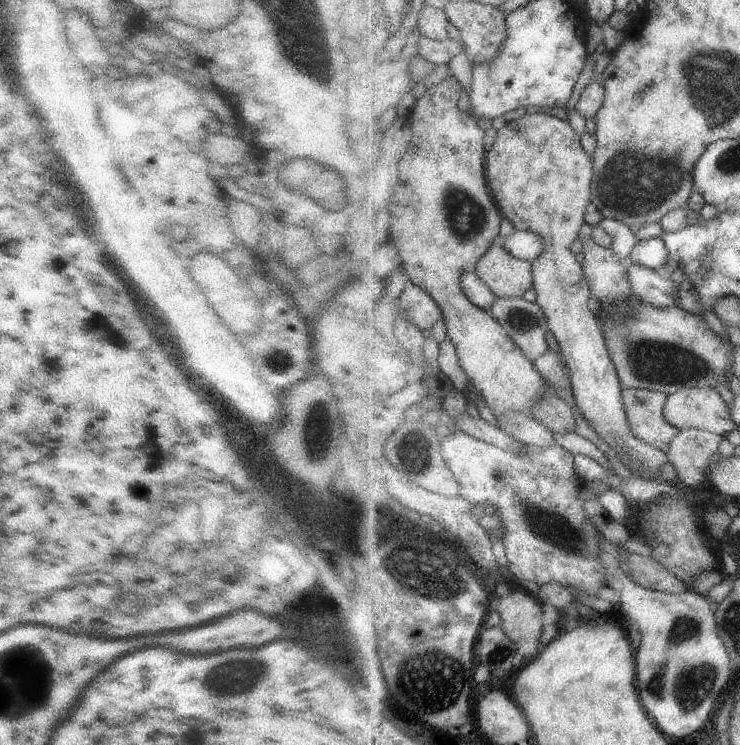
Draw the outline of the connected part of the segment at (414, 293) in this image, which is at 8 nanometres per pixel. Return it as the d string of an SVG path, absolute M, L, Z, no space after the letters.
M404 284L399 298L399 310L407 321L415 322L423 331L444 320L443 310L436 299L421 286Z

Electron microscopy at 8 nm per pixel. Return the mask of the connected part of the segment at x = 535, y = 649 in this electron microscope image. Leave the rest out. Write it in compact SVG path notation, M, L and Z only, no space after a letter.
M524 590L500 596L492 602L492 608L503 616L501 627L518 644L518 650L526 662L534 660L543 649L541 639L544 622L544 603L536 594Z

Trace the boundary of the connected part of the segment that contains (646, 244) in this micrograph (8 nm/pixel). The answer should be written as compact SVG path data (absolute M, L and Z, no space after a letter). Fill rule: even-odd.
M661 237L639 241L633 248L629 260L657 271L662 270L666 264L672 263L668 245Z

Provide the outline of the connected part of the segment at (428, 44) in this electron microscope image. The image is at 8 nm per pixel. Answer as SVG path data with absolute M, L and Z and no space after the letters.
M419 33L414 38L418 42L419 53L428 61L436 65L442 63L449 63L454 60L462 50L465 50L463 40L456 40L448 37L443 41L439 41L422 33Z

